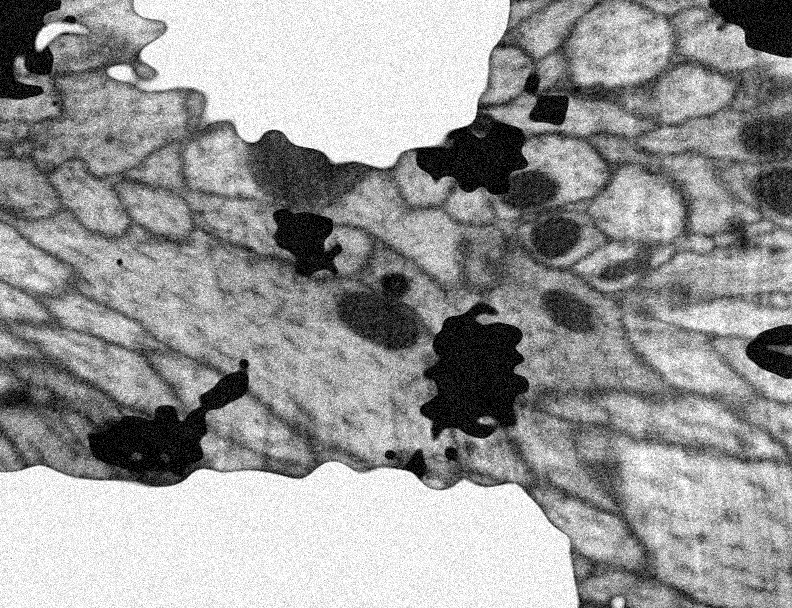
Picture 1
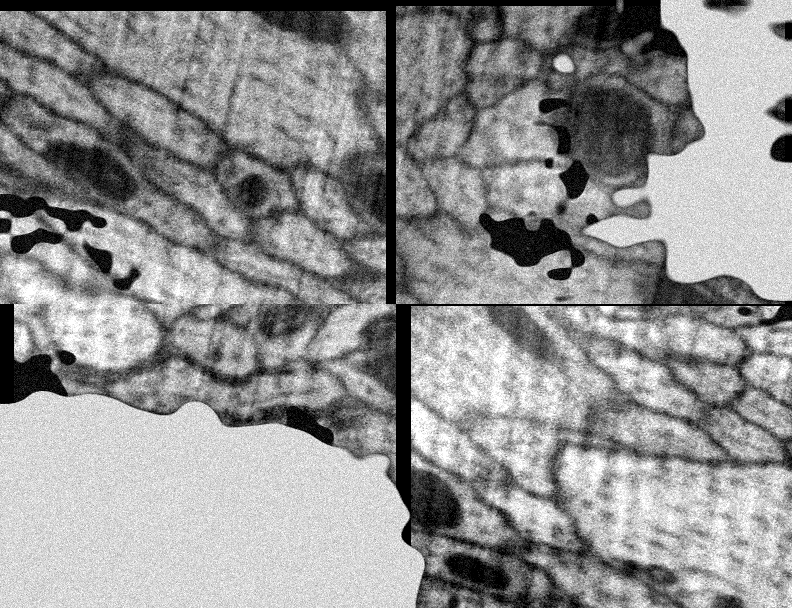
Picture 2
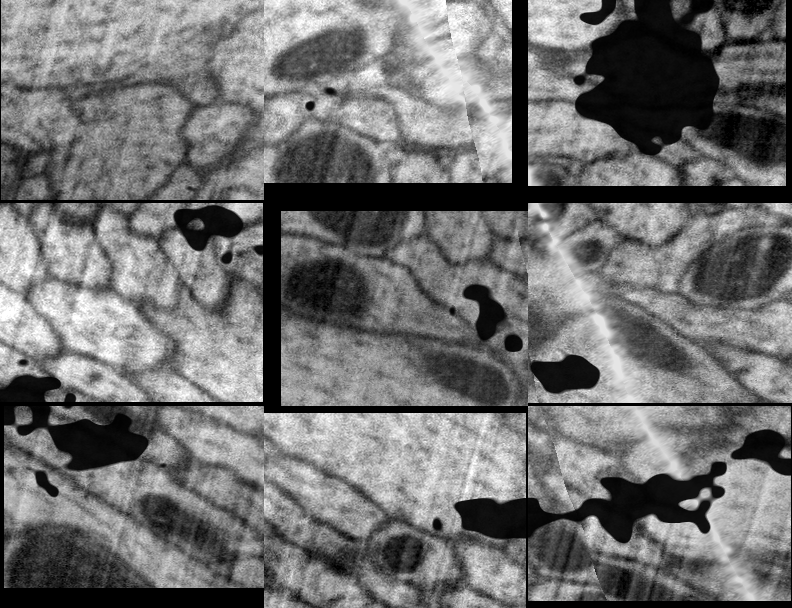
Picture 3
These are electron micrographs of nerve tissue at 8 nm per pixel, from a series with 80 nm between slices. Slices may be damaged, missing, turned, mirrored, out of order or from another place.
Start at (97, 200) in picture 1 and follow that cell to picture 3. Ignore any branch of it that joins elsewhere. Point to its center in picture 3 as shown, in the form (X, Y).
(140, 270)

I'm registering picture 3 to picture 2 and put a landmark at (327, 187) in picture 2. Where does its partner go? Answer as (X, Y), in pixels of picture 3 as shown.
(475, 544)

